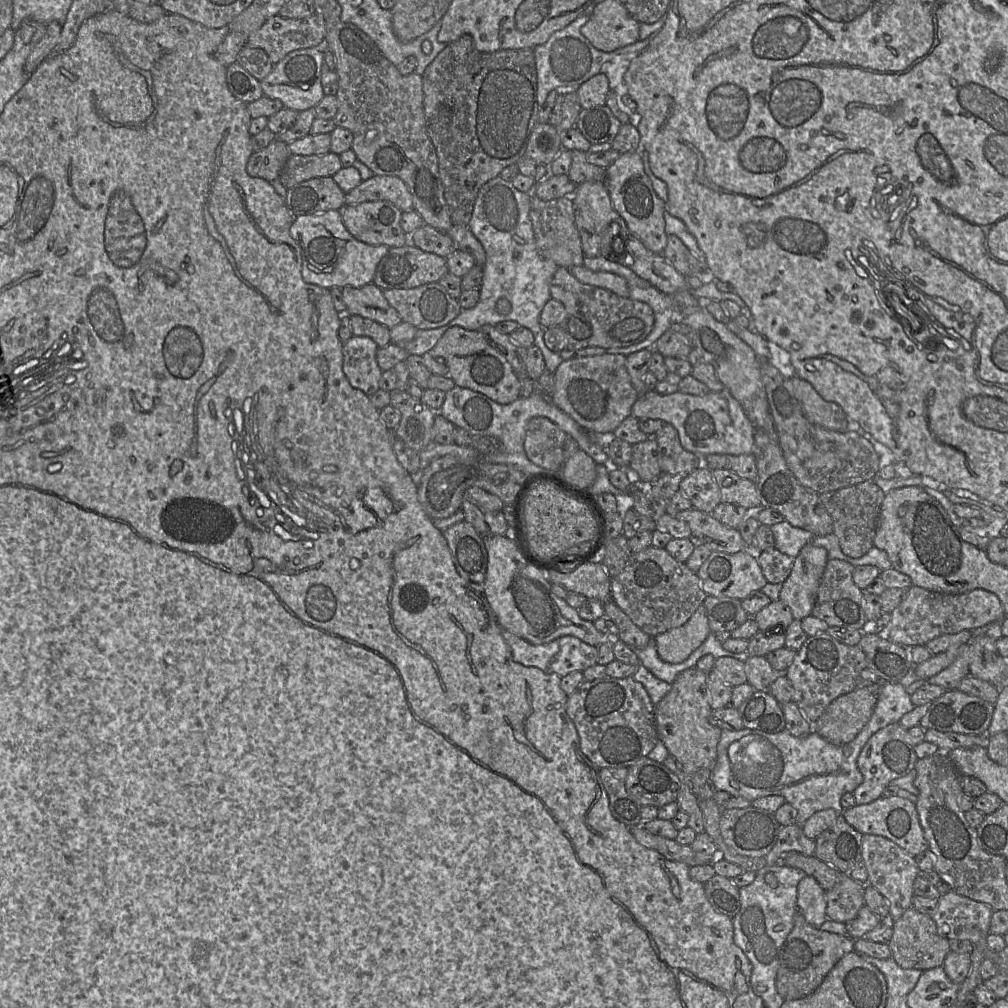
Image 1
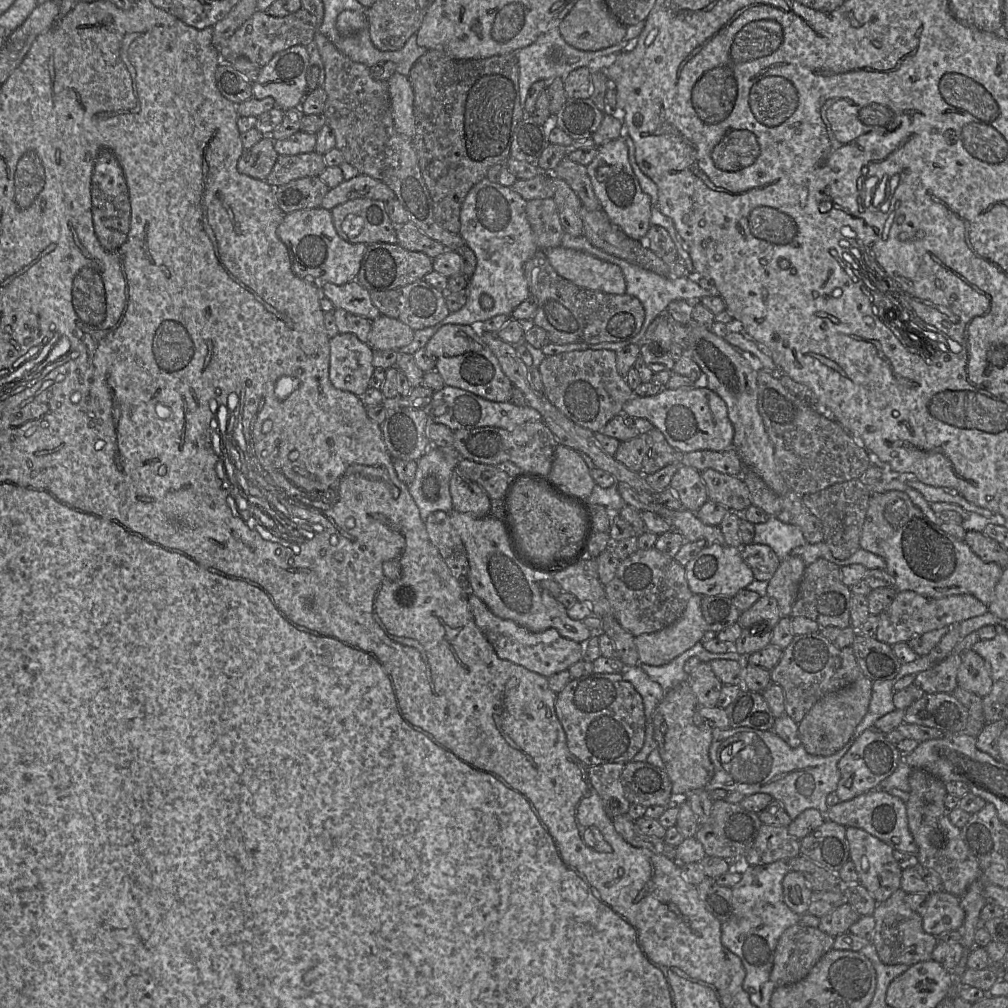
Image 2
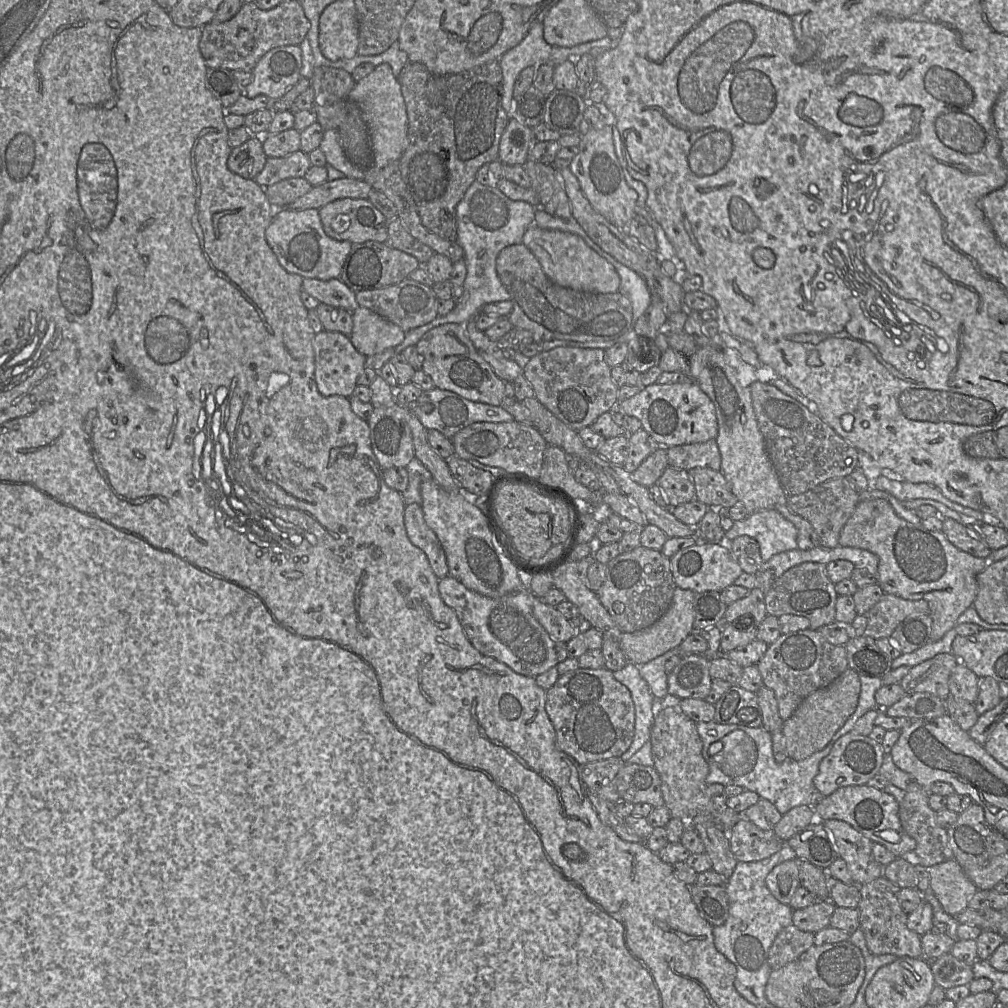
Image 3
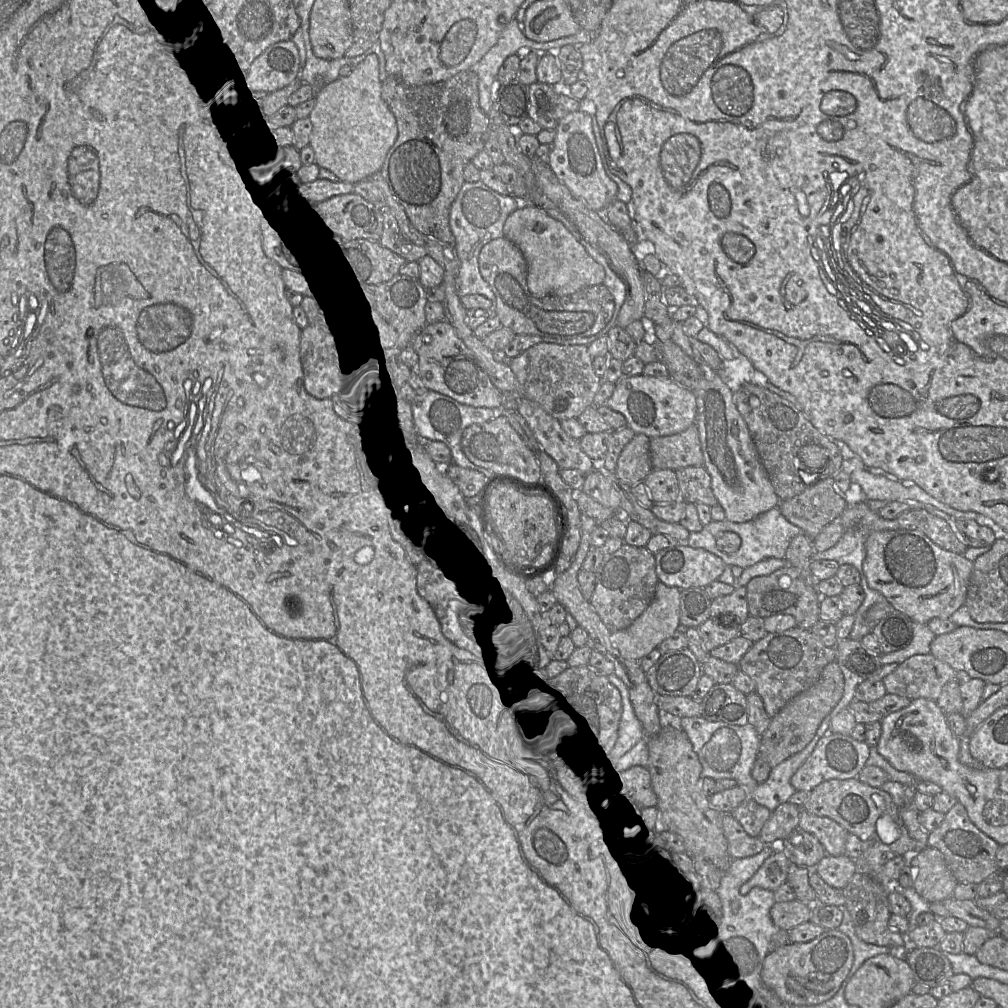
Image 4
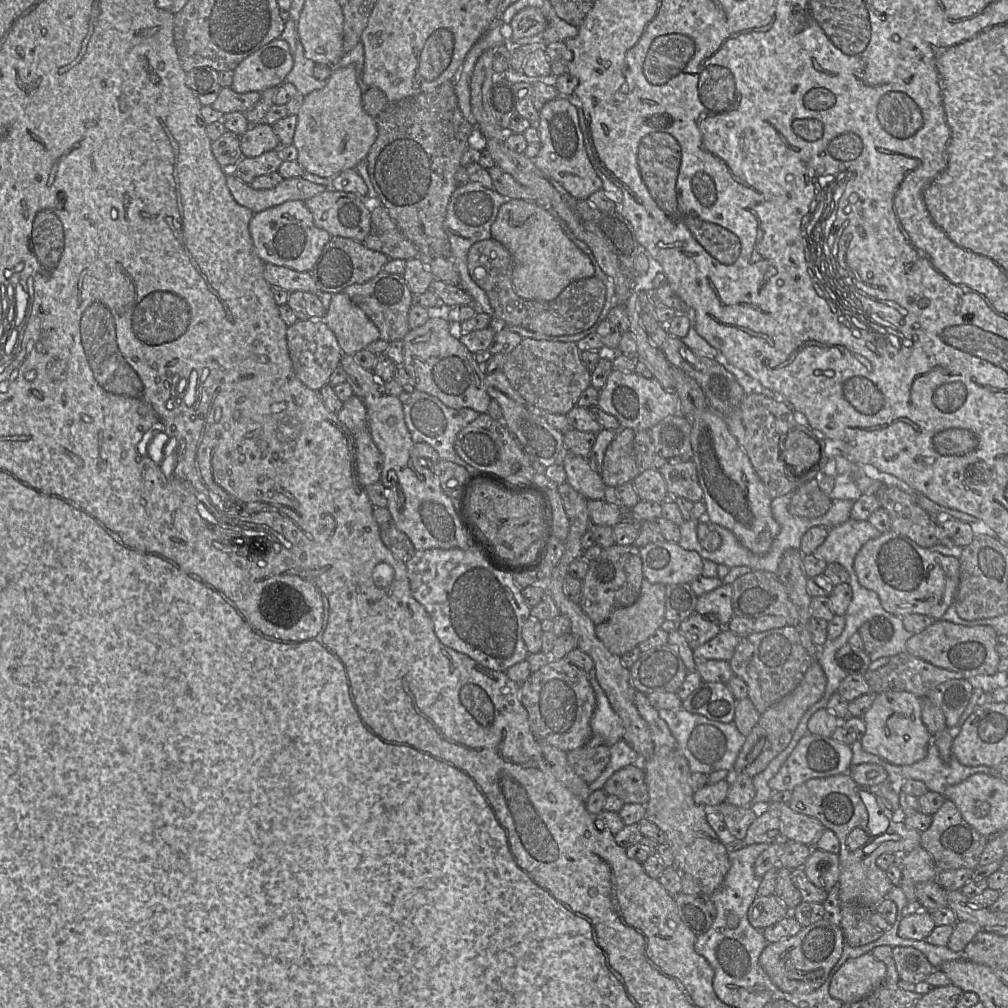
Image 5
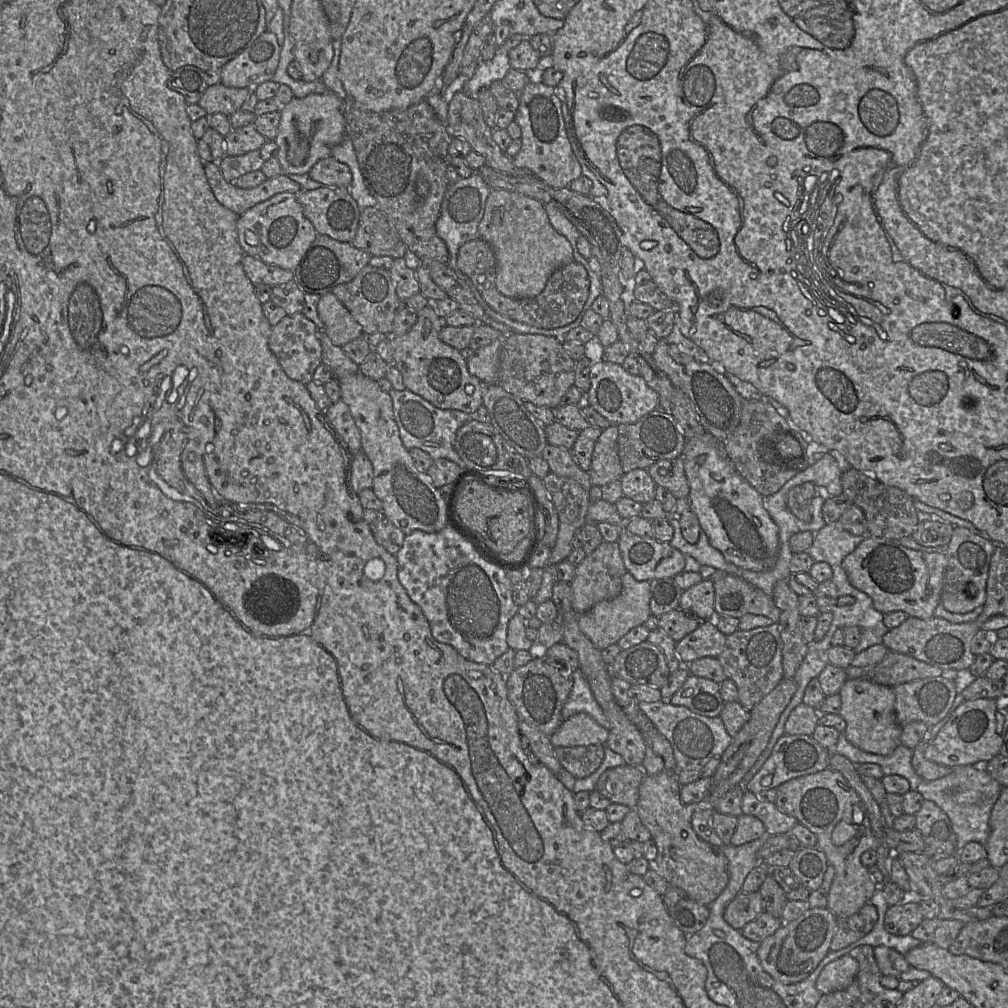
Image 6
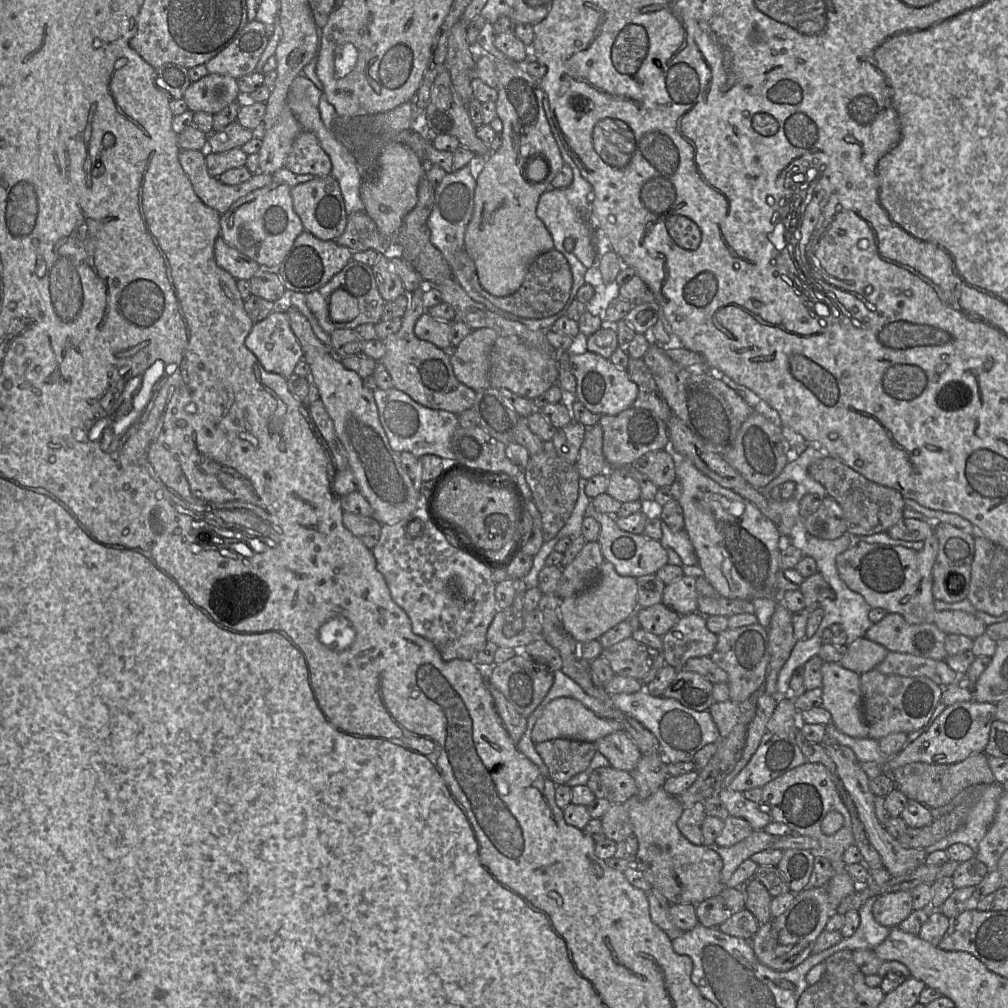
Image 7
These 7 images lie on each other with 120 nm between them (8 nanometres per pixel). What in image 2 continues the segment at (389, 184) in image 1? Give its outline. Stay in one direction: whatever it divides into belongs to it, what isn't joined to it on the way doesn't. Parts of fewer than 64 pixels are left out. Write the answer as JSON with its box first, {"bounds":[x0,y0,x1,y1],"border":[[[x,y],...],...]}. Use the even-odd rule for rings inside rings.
{"bounds":[320,174,395,210],"border":[[[359,174],[330,188],[323,198],[320,207],[331,210],[339,204],[357,198],[368,198],[386,202],[394,199],[395,194],[382,181],[368,175]]]}

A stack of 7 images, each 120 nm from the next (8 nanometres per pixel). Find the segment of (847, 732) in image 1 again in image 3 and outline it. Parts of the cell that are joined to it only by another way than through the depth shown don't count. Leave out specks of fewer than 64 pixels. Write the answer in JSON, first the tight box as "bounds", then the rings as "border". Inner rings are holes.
{"bounds":[782,669,860,760],"border":[[[847,669],[832,683],[808,695],[793,715],[782,723],[787,757],[802,760],[833,744],[835,734],[856,711],[860,692],[860,676],[852,669]]]}

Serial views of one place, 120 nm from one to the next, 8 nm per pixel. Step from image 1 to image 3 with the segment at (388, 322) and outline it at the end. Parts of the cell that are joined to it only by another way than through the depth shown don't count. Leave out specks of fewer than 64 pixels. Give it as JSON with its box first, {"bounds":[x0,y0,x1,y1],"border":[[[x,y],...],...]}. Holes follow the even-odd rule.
{"bounds":[302,278,360,313],"border":[[[304,278],[302,290],[320,303],[343,308],[351,313],[360,307],[356,301],[356,292],[338,278],[330,280]]]}

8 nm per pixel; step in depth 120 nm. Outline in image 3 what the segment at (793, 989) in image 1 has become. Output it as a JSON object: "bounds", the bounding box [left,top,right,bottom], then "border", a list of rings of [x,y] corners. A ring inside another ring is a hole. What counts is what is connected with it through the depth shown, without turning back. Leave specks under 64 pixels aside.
{"bounds":[770,924,814,969],"border":[[[792,924],[787,926],[776,936],[770,947],[771,969],[779,969],[796,960],[814,945],[814,933],[802,931]]]}

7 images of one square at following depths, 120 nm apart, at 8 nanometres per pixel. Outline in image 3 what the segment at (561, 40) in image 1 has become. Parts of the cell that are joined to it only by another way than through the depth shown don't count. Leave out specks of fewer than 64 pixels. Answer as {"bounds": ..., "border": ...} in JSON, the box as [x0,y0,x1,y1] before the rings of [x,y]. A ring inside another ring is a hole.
{"bounds":[499,20,616,112],"border":[[[535,20],[524,37],[524,39],[515,47],[508,50],[499,58],[499,64],[503,74],[503,106],[506,110],[511,112],[511,104],[513,100],[514,86],[521,71],[527,67],[538,67],[542,64],[550,64],[556,66],[562,62],[574,61],[584,55],[601,53],[605,49],[610,49],[616,45],[616,40],[611,40],[608,37],[579,44],[573,47],[562,47],[548,44],[543,37],[543,24],[541,20]]]}

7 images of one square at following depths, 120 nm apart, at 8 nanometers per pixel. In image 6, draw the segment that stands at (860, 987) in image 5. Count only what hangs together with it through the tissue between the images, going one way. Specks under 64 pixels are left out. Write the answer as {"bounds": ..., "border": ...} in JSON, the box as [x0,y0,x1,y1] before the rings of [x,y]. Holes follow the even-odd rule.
{"bounds":[816,954,859,994],"border":[[[848,954],[827,964],[816,981],[816,988],[822,994],[847,988],[859,970],[856,959]]]}

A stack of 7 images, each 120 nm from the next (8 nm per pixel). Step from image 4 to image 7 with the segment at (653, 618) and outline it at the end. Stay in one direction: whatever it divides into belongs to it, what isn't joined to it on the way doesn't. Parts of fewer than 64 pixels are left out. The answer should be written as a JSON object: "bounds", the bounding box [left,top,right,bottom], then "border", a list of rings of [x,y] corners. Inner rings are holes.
{"bounds":[559,561,639,643],"border":[[[604,561],[598,582],[580,594],[562,599],[559,609],[563,627],[575,641],[581,643],[598,640],[605,632],[628,620],[639,609],[636,578],[619,575],[610,562]]]}

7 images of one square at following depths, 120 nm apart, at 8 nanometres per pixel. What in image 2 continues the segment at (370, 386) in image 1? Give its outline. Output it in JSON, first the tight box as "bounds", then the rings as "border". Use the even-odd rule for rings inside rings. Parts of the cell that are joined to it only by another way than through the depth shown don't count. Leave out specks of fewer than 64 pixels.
{"bounds":[329,333,375,396],"border":[[[339,333],[330,339],[330,364],[329,364],[329,379],[332,385],[343,391],[348,391],[356,396],[361,396],[370,386],[369,381],[375,370],[373,366],[374,350],[367,344],[360,341],[351,333]]]}

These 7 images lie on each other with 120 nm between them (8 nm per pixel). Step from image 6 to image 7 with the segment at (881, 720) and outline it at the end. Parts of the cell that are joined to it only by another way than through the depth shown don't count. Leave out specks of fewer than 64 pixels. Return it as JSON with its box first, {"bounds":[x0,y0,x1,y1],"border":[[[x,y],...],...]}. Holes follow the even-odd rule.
{"bounds":[821,662,868,738],"border":[[[823,662],[821,673],[822,708],[831,714],[833,724],[848,736],[868,738],[860,675],[831,662]]]}

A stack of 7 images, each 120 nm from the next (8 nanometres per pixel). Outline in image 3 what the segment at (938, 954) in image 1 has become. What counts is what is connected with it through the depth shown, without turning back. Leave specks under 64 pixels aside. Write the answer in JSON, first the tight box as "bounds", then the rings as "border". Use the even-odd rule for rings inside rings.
{"bounds":[857,876,922,958],"border":[[[884,876],[858,886],[861,894],[857,907],[859,923],[869,950],[875,955],[922,958],[921,936],[907,927],[908,913],[901,908],[898,900],[901,888]]]}

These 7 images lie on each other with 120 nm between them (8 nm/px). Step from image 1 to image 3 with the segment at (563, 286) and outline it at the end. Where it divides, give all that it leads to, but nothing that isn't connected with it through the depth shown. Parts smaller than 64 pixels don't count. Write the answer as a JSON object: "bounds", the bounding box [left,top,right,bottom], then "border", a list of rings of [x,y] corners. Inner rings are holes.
{"bounds":[496,243,633,342],"border":[[[522,243],[500,251],[496,270],[513,306],[508,320],[513,327],[531,332],[535,342],[626,342],[627,334],[633,330],[633,310],[628,298],[619,292],[589,293],[555,284],[546,276],[535,255]]]}

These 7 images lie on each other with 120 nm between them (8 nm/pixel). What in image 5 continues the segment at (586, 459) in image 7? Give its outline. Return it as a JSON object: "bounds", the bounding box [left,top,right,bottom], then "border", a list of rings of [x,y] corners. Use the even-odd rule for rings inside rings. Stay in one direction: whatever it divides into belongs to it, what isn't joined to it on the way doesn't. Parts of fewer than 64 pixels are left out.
{"bounds":[600,428,640,487],"border":[[[621,428],[608,446],[600,472],[606,487],[632,482],[640,474],[633,452],[634,436],[633,429]]]}

